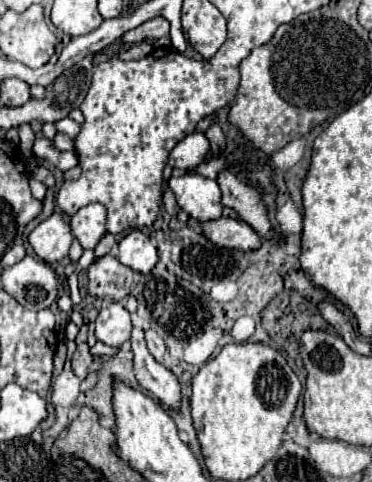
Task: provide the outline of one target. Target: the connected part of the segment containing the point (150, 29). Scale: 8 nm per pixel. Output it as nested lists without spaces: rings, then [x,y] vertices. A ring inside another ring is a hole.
[[[162,16],[144,22],[140,28],[134,28],[132,32],[126,32],[122,40],[128,44],[150,40],[154,42],[154,46],[172,46],[170,32],[168,32],[168,20],[164,20]]]

